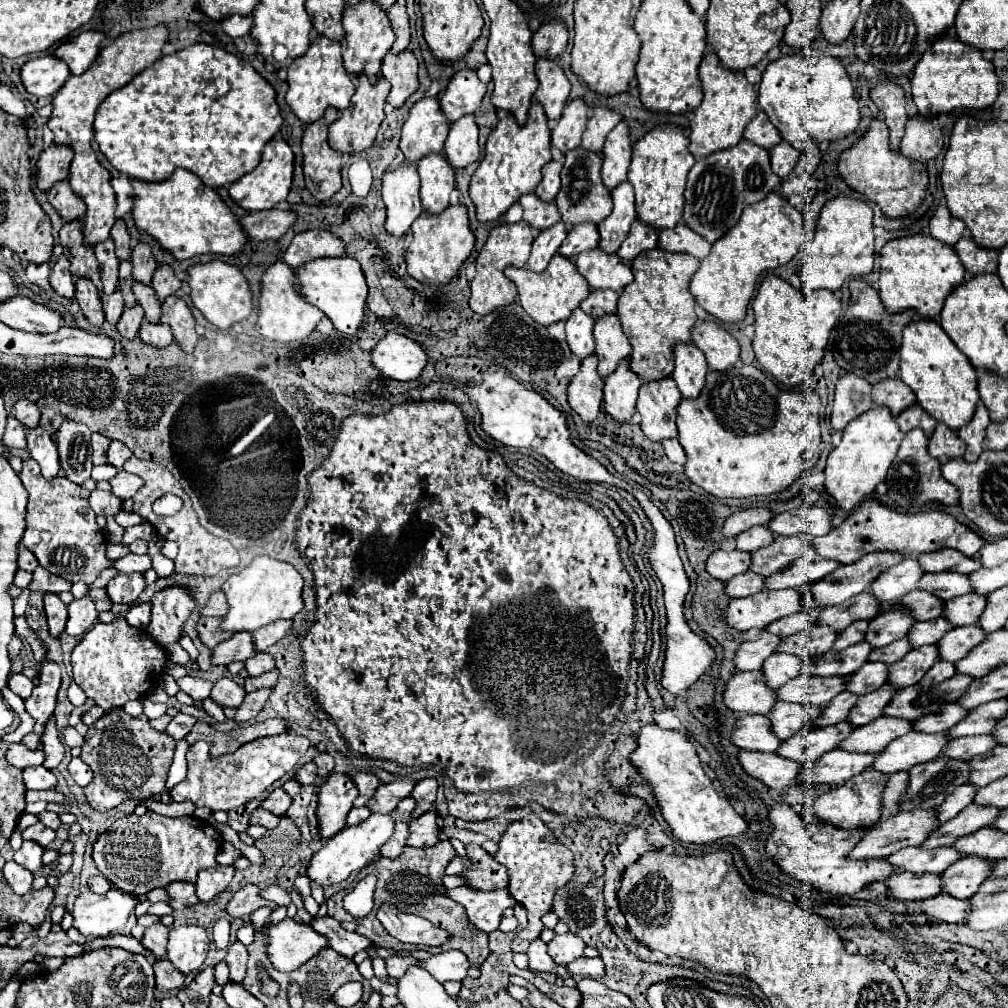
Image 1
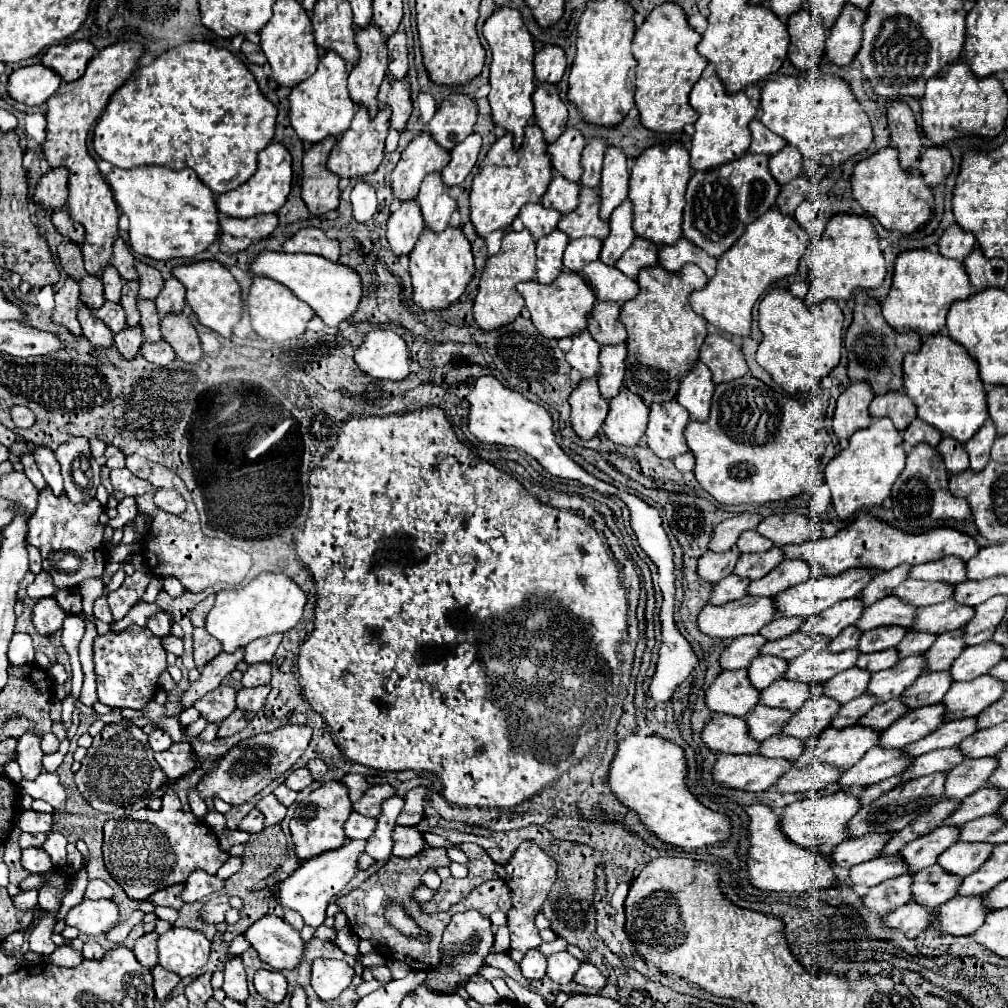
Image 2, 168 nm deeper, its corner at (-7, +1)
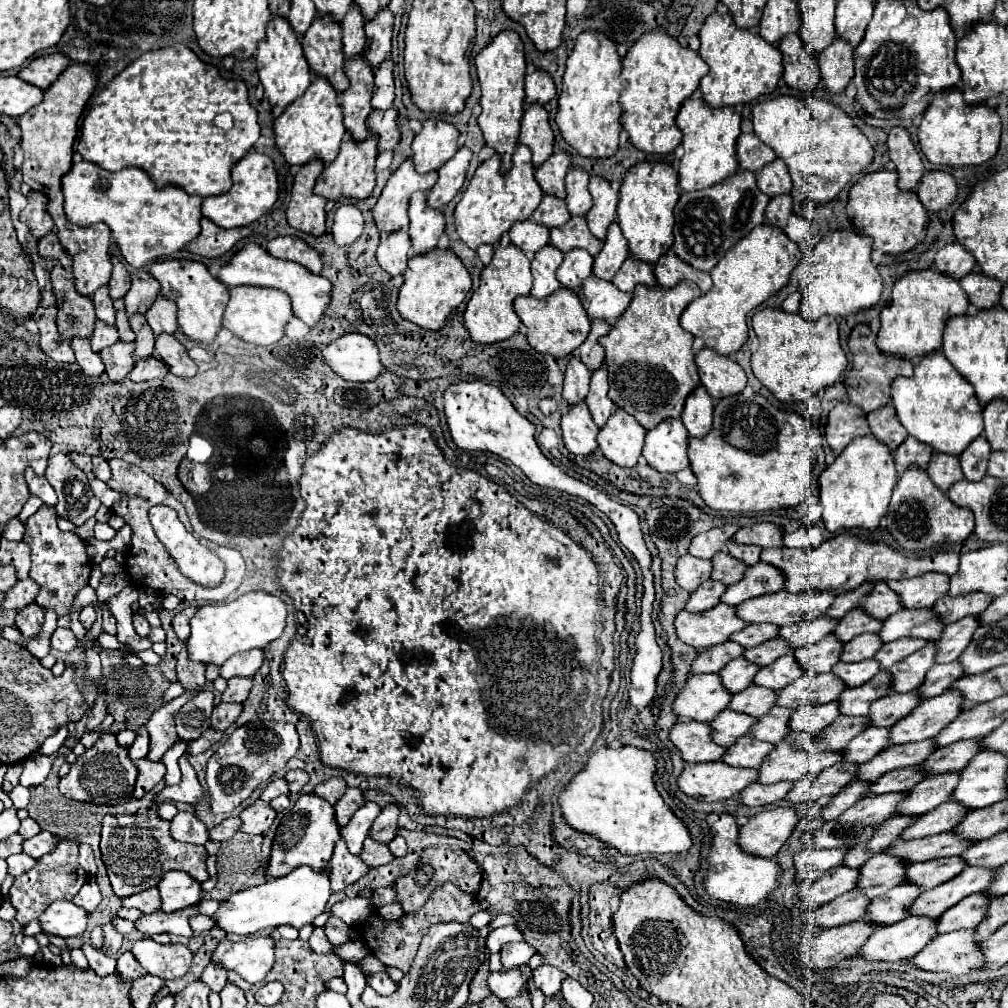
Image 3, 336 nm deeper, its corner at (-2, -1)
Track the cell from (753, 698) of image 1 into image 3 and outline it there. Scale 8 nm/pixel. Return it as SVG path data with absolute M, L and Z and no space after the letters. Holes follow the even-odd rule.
M717 674L689 676L685 686L673 698L671 710L679 718L709 724L721 710L727 708L731 694L723 688Z

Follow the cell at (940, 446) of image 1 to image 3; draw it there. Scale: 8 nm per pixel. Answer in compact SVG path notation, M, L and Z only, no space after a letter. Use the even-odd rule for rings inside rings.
M933 454L927 474L941 492L947 492L951 488L951 484L963 480L963 470L961 470L959 458L947 456L947 454Z

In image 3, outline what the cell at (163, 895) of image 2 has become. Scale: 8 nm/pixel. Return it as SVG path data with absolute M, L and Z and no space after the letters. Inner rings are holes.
M151 888L151 890L143 890L135 896L127 896L123 900L123 906L125 908L137 908L141 910L143 914L149 914L149 912L155 912L161 908L161 902L159 902L159 890L157 888Z

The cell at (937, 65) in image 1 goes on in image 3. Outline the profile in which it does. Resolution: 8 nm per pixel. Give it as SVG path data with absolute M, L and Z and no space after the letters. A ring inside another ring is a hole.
M957 88L939 92L931 100L931 106L925 110L919 126L919 146L927 160L933 164L947 164L953 168L979 166L991 160L997 154L999 136L1001 136L999 114L987 104L969 106Z

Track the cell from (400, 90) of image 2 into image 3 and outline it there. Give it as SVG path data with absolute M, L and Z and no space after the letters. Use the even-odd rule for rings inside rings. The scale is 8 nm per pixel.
M373 110L367 118L367 130L377 136L379 152L393 152L399 144L399 126L397 126L397 110Z

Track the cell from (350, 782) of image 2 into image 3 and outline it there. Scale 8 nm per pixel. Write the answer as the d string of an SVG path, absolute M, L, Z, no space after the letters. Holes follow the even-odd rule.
M331 778L331 780L325 780L325 782L317 784L313 794L317 794L323 800L327 800L329 804L335 804L343 796L345 788L347 788L347 782L343 778Z

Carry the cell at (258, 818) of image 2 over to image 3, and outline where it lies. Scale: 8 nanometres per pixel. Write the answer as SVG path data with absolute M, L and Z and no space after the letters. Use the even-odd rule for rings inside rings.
M231 816L231 818L223 820L221 824L209 828L207 832L209 832L209 840L215 840L215 842L219 840L219 842L223 842L223 840L231 838L237 830L239 830L239 818L237 818L237 816Z

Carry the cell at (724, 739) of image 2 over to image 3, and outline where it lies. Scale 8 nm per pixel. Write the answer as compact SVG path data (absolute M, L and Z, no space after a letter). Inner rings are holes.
M679 722L669 732L671 744L679 750L681 758L689 764L721 760L727 748L711 740L711 726L703 722Z

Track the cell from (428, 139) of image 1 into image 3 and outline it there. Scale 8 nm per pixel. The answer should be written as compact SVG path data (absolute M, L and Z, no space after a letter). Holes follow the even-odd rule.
M405 160L389 178L381 198L377 200L373 208L373 220L375 226L385 232L397 232L407 228L409 216L407 216L407 202L413 192L429 192L437 180L437 172L419 174L415 172L411 160Z

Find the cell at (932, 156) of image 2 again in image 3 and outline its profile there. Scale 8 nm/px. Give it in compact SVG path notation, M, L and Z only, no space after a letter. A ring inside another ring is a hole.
M925 172L917 196L929 214L939 214L957 198L955 178L949 172Z

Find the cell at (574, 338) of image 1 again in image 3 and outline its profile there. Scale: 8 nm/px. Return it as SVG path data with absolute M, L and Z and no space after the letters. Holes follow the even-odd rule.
M573 356L567 364L565 386L563 386L563 398L567 406L575 406L585 400L589 392L589 378L591 378L591 372L583 366L579 356Z

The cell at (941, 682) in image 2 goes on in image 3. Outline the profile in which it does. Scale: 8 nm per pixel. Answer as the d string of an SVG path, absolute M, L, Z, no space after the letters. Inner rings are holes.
M891 692L887 696L883 696L883 700L875 700L875 704L871 704L871 712L869 712L869 726L877 726L877 728L889 728L893 726L899 718L907 716L915 706L921 704L919 694L907 692L907 694L897 694Z

